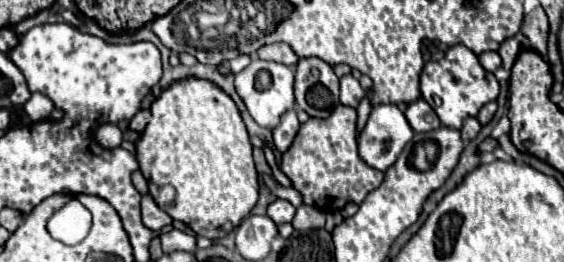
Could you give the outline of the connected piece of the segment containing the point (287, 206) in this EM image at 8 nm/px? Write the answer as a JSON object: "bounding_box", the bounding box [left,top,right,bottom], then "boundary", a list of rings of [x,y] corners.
{"bounding_box":[267,199,295,223],"boundary":[[[275,199],[269,207],[267,207],[267,215],[277,223],[289,223],[295,215],[295,207],[289,203],[289,201],[283,201],[283,199]]]}

